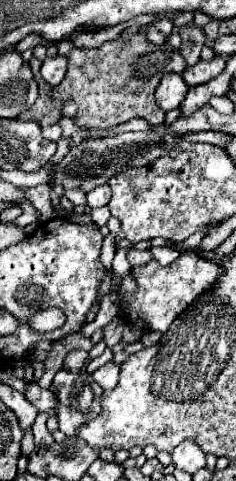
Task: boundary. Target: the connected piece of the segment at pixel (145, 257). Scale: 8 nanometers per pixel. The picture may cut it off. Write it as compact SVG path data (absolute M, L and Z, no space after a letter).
M128 251L128 261L132 267L140 267L140 265L148 265L148 261L152 261L152 253L150 251Z

